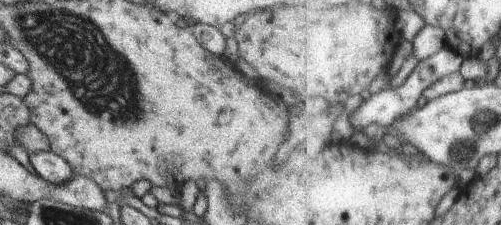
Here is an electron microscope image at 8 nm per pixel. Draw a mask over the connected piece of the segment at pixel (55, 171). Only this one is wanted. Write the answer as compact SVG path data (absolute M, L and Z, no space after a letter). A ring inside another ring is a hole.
M38 151L28 155L35 173L51 185L63 185L74 176L71 167L50 151Z

